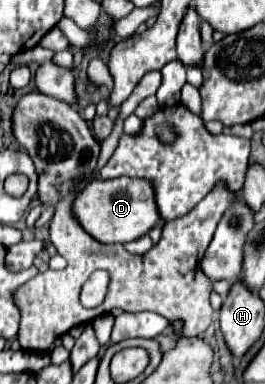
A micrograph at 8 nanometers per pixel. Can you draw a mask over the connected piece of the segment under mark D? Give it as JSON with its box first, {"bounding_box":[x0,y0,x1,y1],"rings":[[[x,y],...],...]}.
{"bounding_box":[74,178,162,244],"rings":[[[94,178],[84,190],[80,190],[80,196],[76,196],[74,210],[84,230],[102,244],[126,244],[138,240],[162,222],[156,204],[154,184],[144,178]]]}

